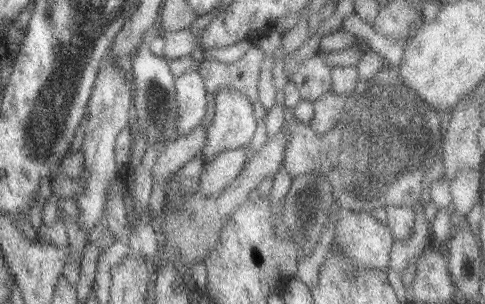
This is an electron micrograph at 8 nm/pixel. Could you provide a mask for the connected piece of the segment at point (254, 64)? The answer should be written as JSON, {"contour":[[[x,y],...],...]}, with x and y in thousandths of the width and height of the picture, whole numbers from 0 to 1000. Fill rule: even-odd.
{"contour":[[[522,141],[491,201],[474,211],[421,194],[408,217],[421,293],[431,309],[443,309],[454,289],[482,293],[511,322],[518,342],[528,339],[528,276],[534,266],[544,181],[538,158]]]}

